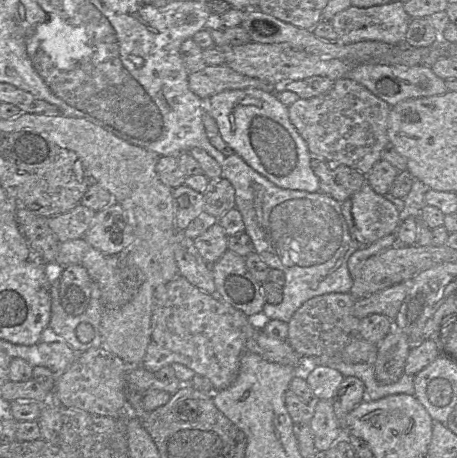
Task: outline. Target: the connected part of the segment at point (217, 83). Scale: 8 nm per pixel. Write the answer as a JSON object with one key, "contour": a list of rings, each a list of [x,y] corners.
{"contour":[[[225,64],[207,65],[204,69],[189,74],[188,86],[202,100],[208,100],[225,90],[257,88],[267,93],[276,91],[275,85],[237,73]]]}

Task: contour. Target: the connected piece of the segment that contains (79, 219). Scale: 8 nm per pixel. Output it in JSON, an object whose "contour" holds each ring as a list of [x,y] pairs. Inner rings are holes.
{"contour":[[[81,204],[69,212],[52,216],[47,219],[47,224],[56,234],[59,242],[83,238],[95,216],[95,211]]]}

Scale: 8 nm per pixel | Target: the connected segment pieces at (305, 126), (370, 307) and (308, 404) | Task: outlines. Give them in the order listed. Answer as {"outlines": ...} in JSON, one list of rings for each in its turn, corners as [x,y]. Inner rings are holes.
{"outlines":[[[[347,77],[335,81],[325,94],[310,99],[299,98],[288,106],[290,122],[306,142],[309,152],[329,163],[340,163],[367,175],[381,159],[382,150],[389,143],[388,118],[391,107],[366,87]]],[[[406,280],[357,299],[353,305],[353,315],[361,320],[371,314],[382,314],[394,320],[410,287],[411,280]]],[[[298,373],[292,378],[285,392],[285,404],[296,425],[310,423],[318,401],[304,373]]]]}

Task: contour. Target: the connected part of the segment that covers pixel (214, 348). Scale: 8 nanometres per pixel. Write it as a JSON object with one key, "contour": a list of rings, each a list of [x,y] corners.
{"contour":[[[178,275],[154,292],[151,336],[142,366],[156,373],[164,366],[179,363],[209,379],[216,391],[222,390],[235,381],[246,342],[254,332],[255,327],[242,311]]]}

